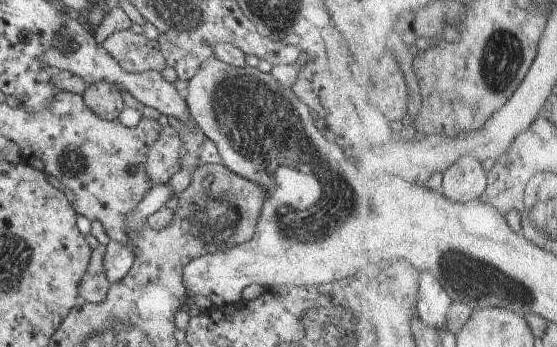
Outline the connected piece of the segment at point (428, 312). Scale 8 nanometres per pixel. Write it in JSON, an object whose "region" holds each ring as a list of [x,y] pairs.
{"region":[[[431,271],[423,272],[418,313],[433,327],[445,329],[449,323],[449,311],[454,299],[443,281]]]}

